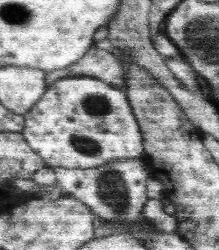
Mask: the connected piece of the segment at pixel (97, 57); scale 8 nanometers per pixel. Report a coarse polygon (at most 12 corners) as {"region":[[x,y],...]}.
{"region":[[105,45],[73,66],[46,72],[46,84],[91,76],[123,91],[126,71]]}

